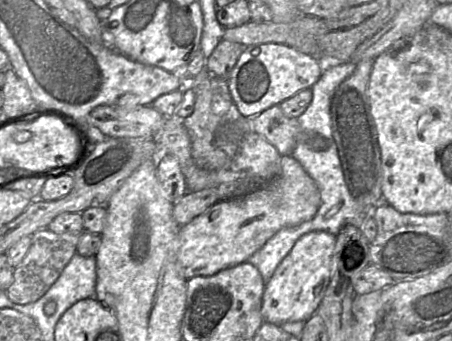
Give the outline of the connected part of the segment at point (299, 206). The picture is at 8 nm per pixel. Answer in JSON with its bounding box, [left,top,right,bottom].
[179,155,320,280]

